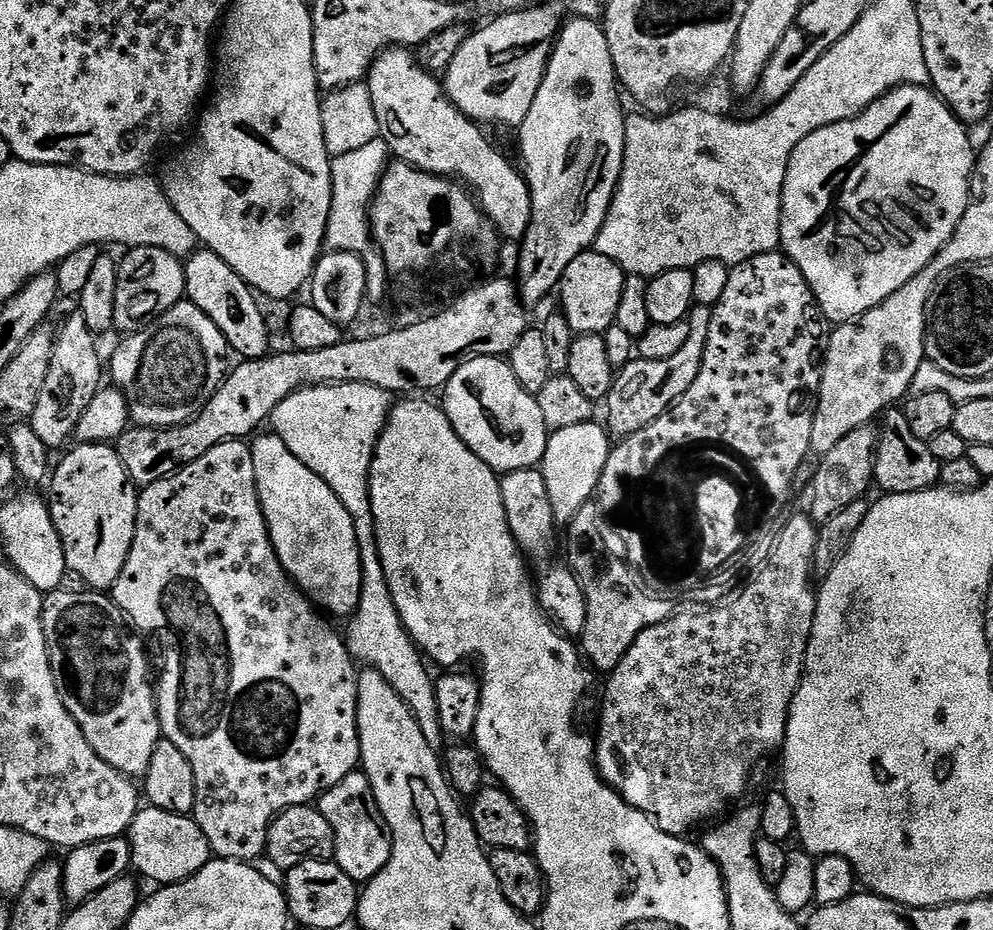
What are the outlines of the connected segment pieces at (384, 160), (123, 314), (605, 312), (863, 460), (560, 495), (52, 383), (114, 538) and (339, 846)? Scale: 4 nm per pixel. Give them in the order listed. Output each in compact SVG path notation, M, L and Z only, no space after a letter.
M381 139L370 142L360 150L353 150L332 160L332 209L328 218L328 229L324 243L334 252L366 254L369 269L384 268L384 259L379 248L374 246L370 231L370 205L380 187L384 169L390 163L388 143Z
M133 248L125 251L124 261L118 264L118 294L114 298L116 328L128 334L139 330L156 319L160 313L170 310L184 294L184 266L181 257L161 248Z
M594 250L578 254L578 258L566 266L558 285L559 307L573 334L594 336L605 333L615 325L625 279L626 273L618 261L606 258L606 254L598 254Z
M865 426L858 430L850 430L842 442L837 442L834 450L821 455L816 468L816 477L812 480L812 509L810 515L817 525L822 525L838 510L850 506L850 502L863 500L869 494L868 487L871 489L874 484L872 471L876 461L876 438L878 432L875 427Z
M589 422L576 426L569 426L564 430L558 430L551 433L550 436L550 461L552 460L552 472L550 471L550 483L548 489L550 490L550 502L554 506L554 514L556 515L556 523L560 526L566 526L578 514L578 510L582 510L582 506L586 506L593 499L592 495L597 495L601 480L605 479L606 469L608 468L608 453L610 451L610 433L603 423Z
M73 314L55 333L53 354L49 360L46 382L38 394L30 423L34 434L42 438L49 450L63 449L73 439L78 418L90 406L90 398L102 387L100 381L100 352L96 349L97 337L86 326L86 318Z
M77 443L75 447L69 447L63 453L65 456L61 458L60 465L57 468L55 465L51 473L50 483L47 485L48 492L46 491L48 513L52 515L52 521L58 530L58 538L62 542L67 571L71 575L73 572L84 583L81 585L89 589L110 590L118 580L122 566L126 564L130 546L134 542L138 492L126 474L126 466L122 466L122 458L118 458L115 447L111 443Z
M357 770L352 772L338 786L326 790L318 798L318 809L322 817L330 824L334 834L336 853L334 863L357 882L373 880L390 862L392 838L382 814L378 810L378 802L374 798L374 790L368 781L368 775Z

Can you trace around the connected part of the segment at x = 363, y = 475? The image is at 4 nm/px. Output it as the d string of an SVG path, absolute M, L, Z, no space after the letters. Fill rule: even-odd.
M365 383L301 388L275 407L270 428L289 447L290 454L302 462L302 466L314 470L314 474L318 474L318 478L322 478L322 482L326 482L326 486L338 494L338 502L346 506L354 521L354 534L358 534L358 550L362 562L362 590L360 601L350 620L352 625L346 631L348 653L353 660L382 674L382 678L394 686L398 698L402 698L402 702L414 714L418 726L422 726L426 742L430 742L433 750L440 754L445 751L446 737L438 718L434 676L433 673L428 673L429 665L425 657L404 628L404 618L398 604L396 608L397 597L390 594L376 545L374 512L368 493L368 475L374 450L393 407L393 393Z

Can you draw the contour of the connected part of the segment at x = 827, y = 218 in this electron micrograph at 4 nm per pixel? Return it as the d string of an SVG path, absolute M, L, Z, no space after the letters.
M907 84L890 90L880 100L875 100L860 116L846 122L834 122L834 126L822 126L822 130L814 130L810 138L802 138L802 142L798 142L794 154L790 154L786 182L782 190L780 248L784 255L796 263L798 270L802 270L802 278L806 278L816 304L828 319L829 325L848 324L866 314L866 310L874 310L874 306L886 302L886 298L890 298L894 290L902 290L902 286L906 286L906 282L910 282L914 274L926 270L926 266L930 266L942 246L950 242L958 222L962 222L966 214L966 206L972 194L972 171L976 169L977 153L974 148L972 152L972 140L968 137L968 132L969 129L961 124L960 119L944 105L944 101L931 87L919 88Z

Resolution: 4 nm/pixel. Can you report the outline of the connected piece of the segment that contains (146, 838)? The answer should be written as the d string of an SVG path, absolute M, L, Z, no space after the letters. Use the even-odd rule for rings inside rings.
M151 806L141 807L137 811L128 827L126 839L132 851L132 868L140 871L146 879L153 880L156 886L181 884L183 880L198 874L198 870L202 870L212 856L206 834L202 834L192 816L170 814Z

